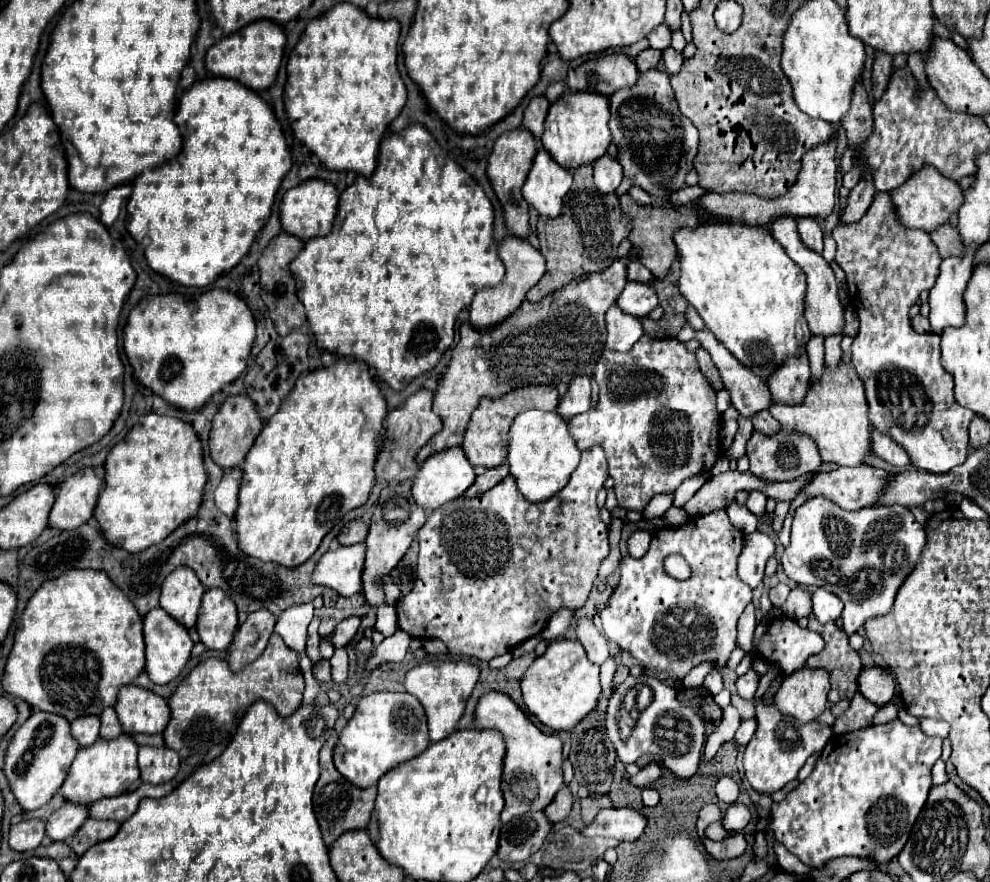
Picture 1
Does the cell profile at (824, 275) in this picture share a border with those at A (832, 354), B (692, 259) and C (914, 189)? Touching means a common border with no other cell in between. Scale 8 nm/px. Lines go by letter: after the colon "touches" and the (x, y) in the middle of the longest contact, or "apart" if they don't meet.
A: touches (832, 335)
B: touches (801, 270)
C: apart

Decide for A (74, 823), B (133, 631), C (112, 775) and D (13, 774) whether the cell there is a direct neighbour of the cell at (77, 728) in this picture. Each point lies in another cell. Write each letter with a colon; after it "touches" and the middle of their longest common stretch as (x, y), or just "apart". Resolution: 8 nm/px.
A: apart
B: touches (85, 716)
C: touches (90, 744)
D: touches (73, 735)

